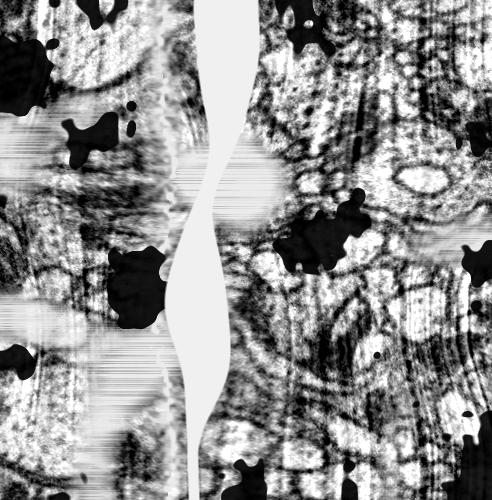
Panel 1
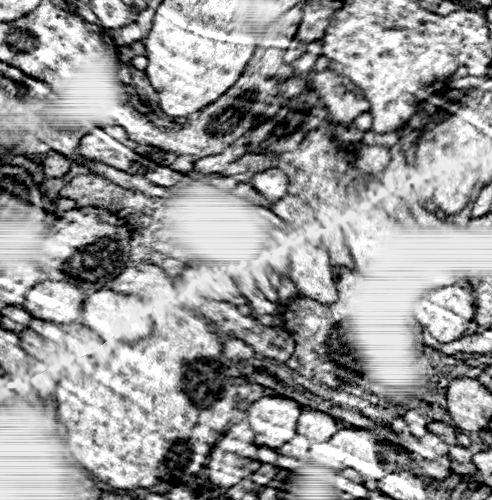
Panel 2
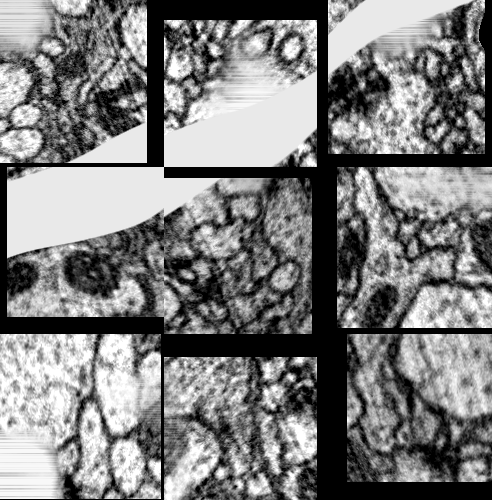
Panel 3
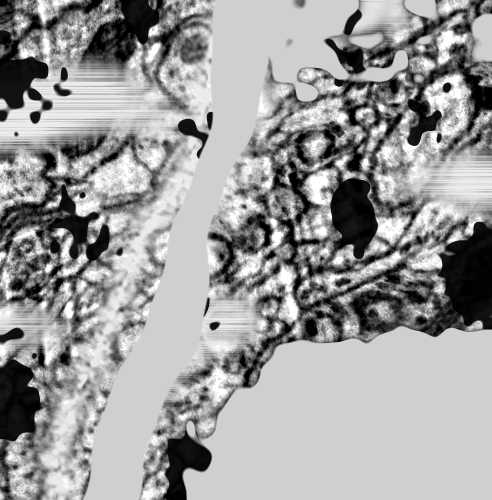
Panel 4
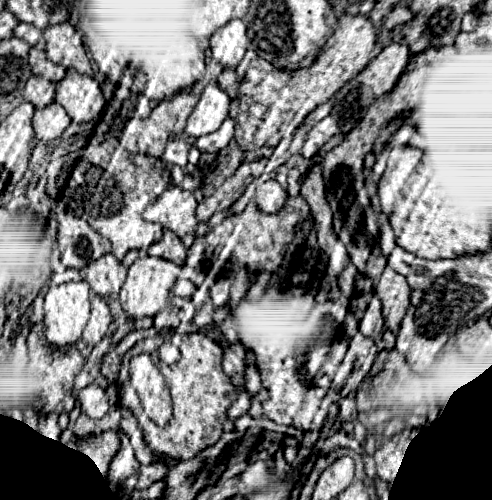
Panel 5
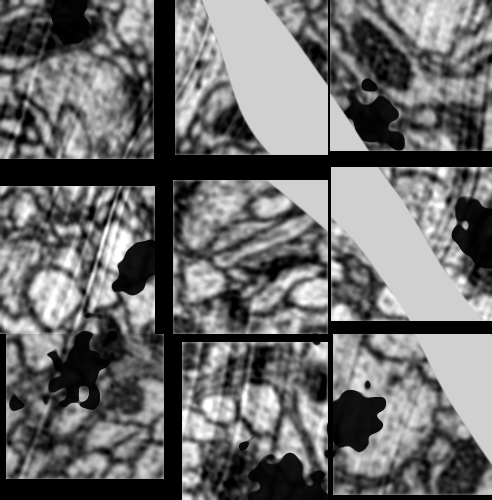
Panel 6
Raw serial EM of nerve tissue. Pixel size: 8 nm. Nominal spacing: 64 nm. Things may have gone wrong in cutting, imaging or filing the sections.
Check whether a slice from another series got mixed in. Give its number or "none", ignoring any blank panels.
4

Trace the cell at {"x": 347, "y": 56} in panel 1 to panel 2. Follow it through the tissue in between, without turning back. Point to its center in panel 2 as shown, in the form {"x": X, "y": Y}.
{"x": 429, "y": 5}

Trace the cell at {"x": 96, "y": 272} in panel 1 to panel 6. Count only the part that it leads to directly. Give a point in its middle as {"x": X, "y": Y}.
{"x": 359, "y": 275}

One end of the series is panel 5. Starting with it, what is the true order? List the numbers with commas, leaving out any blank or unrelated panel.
5, 6, 2, 3, 1

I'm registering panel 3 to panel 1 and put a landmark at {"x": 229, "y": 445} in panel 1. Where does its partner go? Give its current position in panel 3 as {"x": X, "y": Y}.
{"x": 15, "y": 143}

